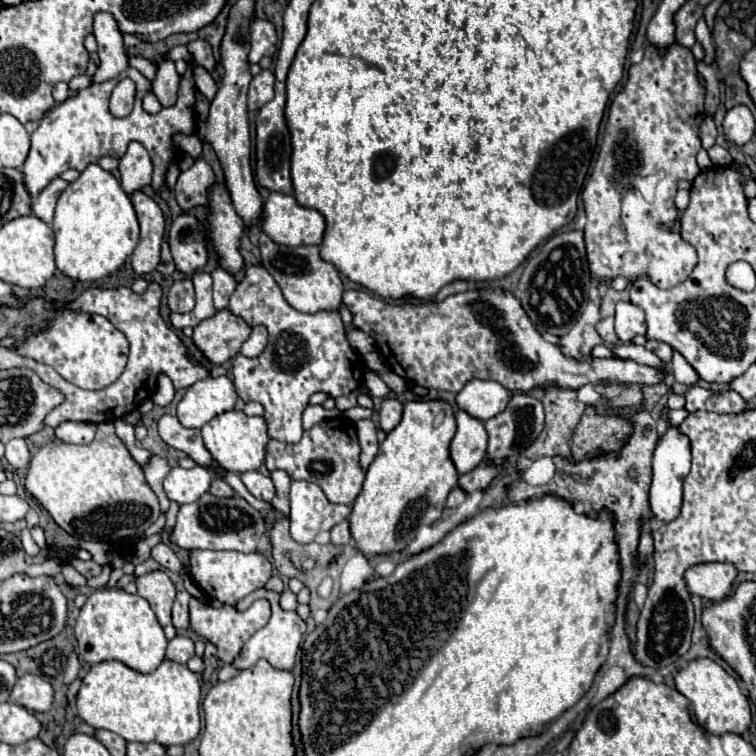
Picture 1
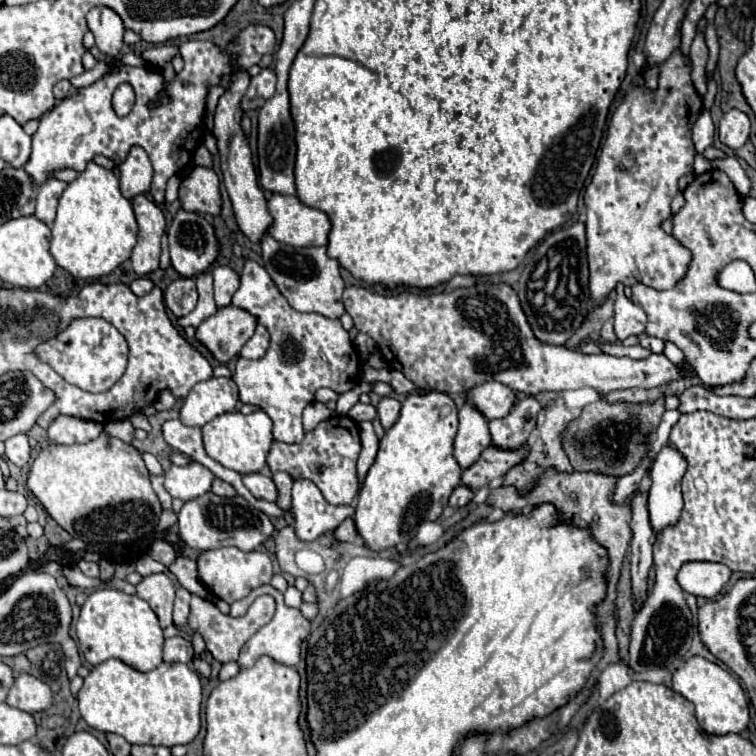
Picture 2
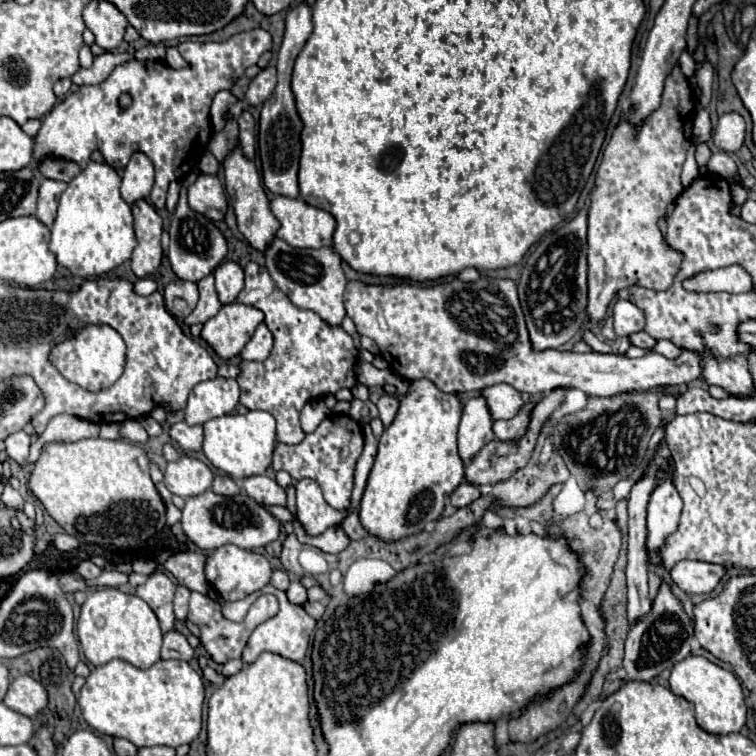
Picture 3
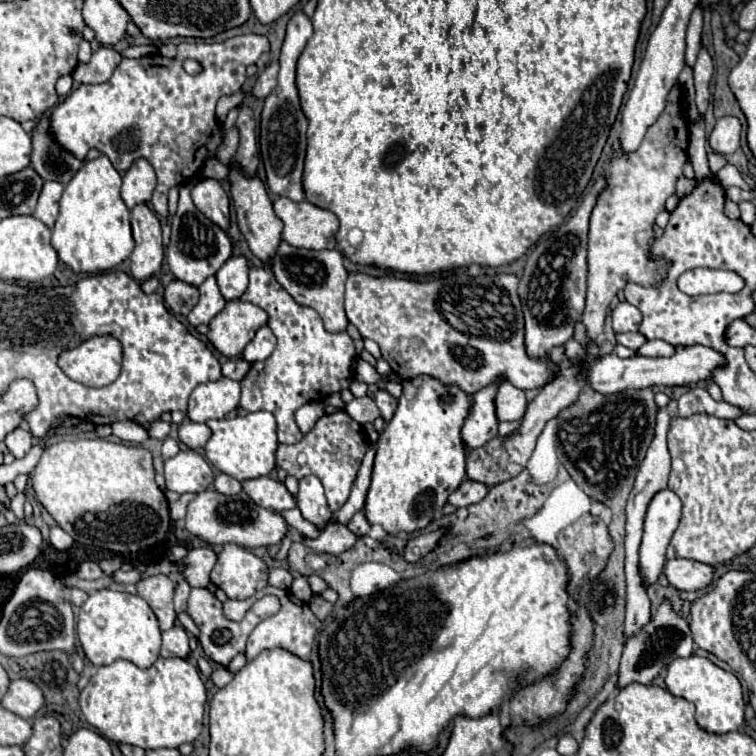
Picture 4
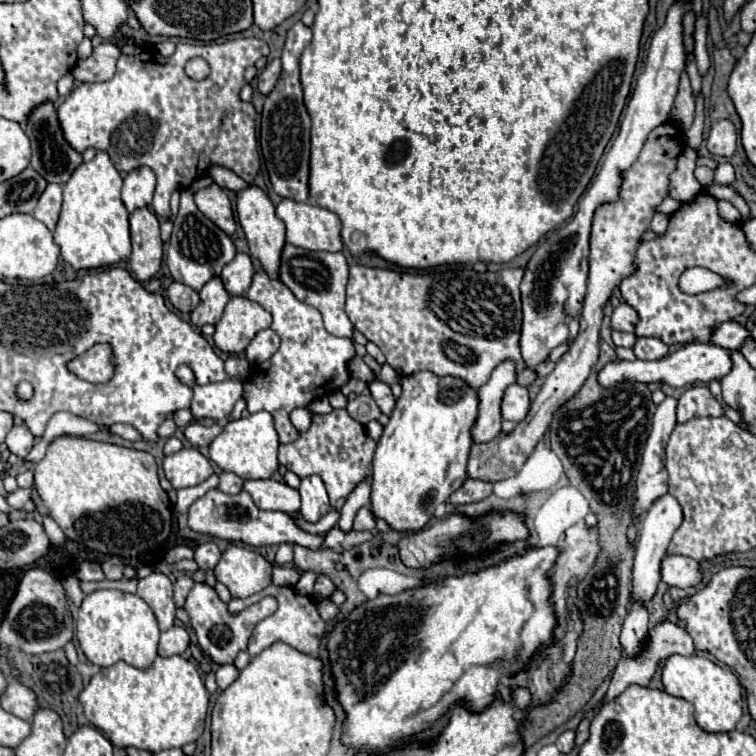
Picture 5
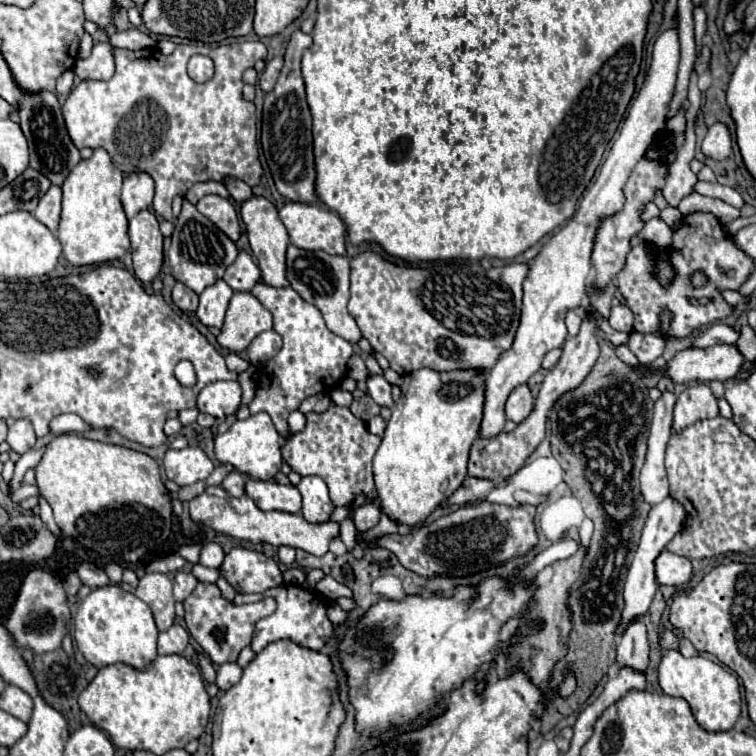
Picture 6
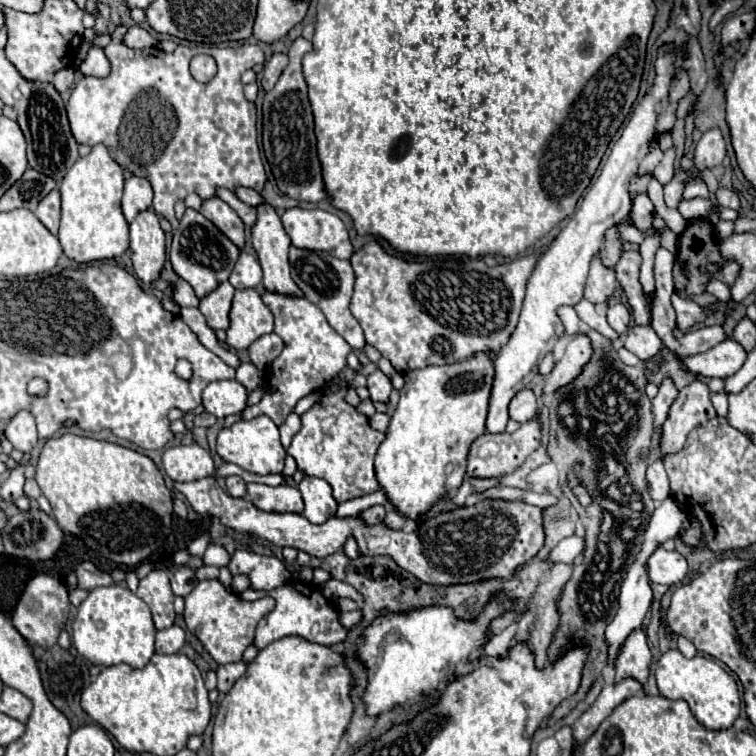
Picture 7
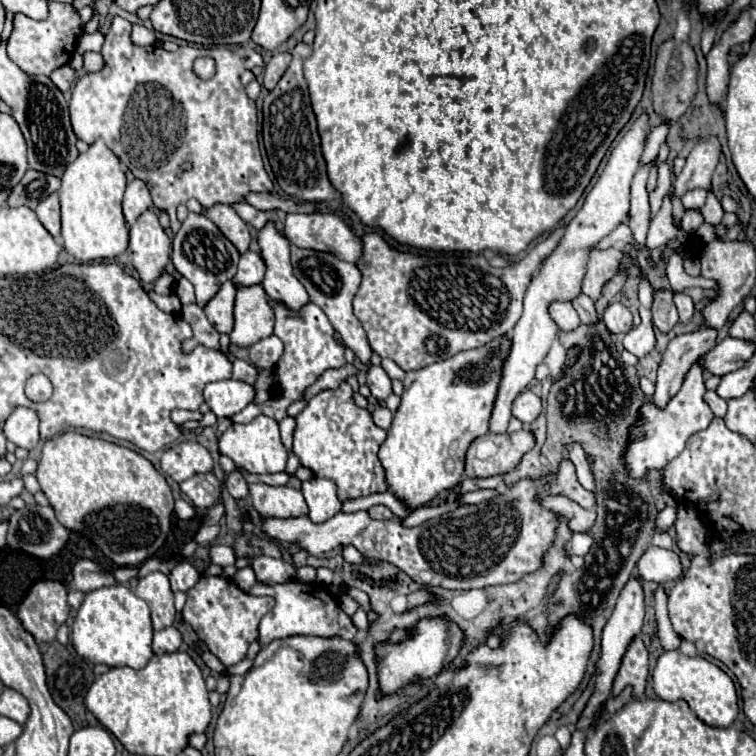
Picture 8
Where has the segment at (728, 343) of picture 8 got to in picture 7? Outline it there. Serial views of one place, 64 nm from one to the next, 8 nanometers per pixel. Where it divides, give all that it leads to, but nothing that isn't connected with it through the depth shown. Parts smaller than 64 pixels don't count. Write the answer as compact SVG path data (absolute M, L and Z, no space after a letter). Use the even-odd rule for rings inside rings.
M728 338L726 342L720 342L718 346L694 354L694 356L684 356L680 360L680 366L690 372L690 374L700 374L706 378L730 378L742 368L742 362L746 360L746 352L738 342Z

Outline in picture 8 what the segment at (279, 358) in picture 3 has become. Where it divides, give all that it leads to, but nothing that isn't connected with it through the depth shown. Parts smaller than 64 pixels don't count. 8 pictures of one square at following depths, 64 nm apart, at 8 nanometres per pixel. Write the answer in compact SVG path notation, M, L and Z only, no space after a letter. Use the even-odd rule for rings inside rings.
M268 300L268 304L276 314L274 334L284 342L284 354L280 356L280 360L274 366L274 372L278 374L278 396L270 396L270 400L264 404L246 406L242 412L232 416L232 422L246 424L260 414L268 414L270 418L280 422L286 416L286 408L292 402L300 400L304 396L304 390L310 384L314 384L326 370L340 368L346 364L346 360L344 360L346 346L334 338L334 328L332 328L330 320L316 304L308 302L300 310L290 310L288 306L284 306L282 302L276 302L276 300Z

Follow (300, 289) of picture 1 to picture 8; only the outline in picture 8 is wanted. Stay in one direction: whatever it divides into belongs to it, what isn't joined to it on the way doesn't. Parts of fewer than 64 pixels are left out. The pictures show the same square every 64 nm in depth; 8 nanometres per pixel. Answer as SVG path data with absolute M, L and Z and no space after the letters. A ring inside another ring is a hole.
M292 246L292 266L294 266L294 276L306 288L310 302L314 302L316 306L320 306L324 310L324 314L332 322L334 330L342 336L344 344L356 354L356 358L360 358L362 362L370 362L372 348L368 344L362 324L358 322L358 318L352 312L352 298L354 298L354 294L358 290L358 282L362 278L362 274L358 274L358 268L350 262L336 258L334 254L316 252L316 250L302 250L298 246Z

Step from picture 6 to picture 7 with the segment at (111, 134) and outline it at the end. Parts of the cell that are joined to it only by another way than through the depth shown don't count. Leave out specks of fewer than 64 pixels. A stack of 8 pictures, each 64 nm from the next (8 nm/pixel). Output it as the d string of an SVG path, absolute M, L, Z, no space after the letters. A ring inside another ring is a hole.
M113 5L111 11L108 31L112 33L112 42L104 52L110 58L112 74L108 78L82 78L66 102L68 122L76 142L88 146L104 144L124 170L148 178L154 188L154 210L162 214L172 228L178 226L174 202L184 200L190 192L198 192L204 200L214 196L216 186L228 190L248 186L260 192L267 174L267 179L280 193L262 145L262 105L266 92L260 85L254 106L254 102L244 98L240 82L244 70L264 62L264 50L258 44L245 41L199 44L155 31L158 41L172 40L182 45L172 54L160 48L132 50L122 46L126 26L136 24L129 9ZM196 54L210 54L218 64L216 76L206 84L196 82L188 72L190 58Z

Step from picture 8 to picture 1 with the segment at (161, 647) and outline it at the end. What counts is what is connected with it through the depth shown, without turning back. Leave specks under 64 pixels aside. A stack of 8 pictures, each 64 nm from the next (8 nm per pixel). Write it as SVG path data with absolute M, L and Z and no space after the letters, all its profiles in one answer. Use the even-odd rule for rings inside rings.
M176 636L174 640L168 642L168 652L166 658L174 662L188 662L194 656L194 640L188 636Z

